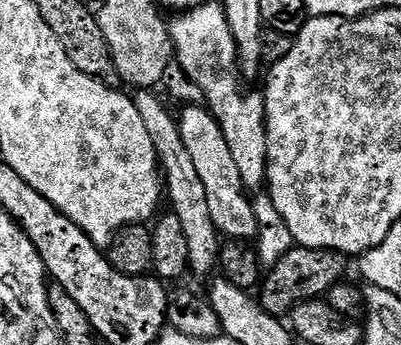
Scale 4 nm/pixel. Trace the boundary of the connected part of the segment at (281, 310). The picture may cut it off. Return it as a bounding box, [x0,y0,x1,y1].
[257,246,348,318]

